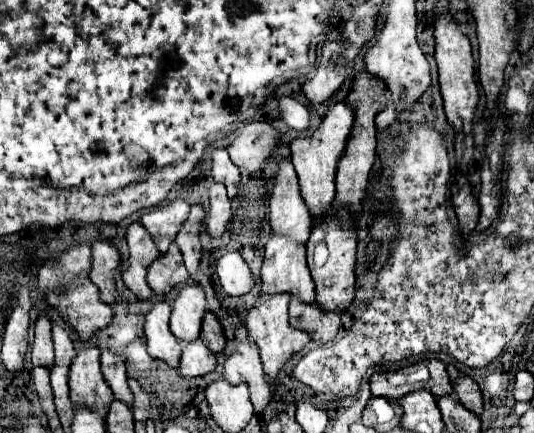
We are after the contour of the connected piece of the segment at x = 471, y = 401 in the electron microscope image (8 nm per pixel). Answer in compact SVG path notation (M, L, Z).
M447 366L447 374L451 378L451 384L453 384L453 390L459 398L459 402L471 410L473 414L481 416L483 412L483 398L481 398L481 390L479 386L465 374L461 374L455 366Z

